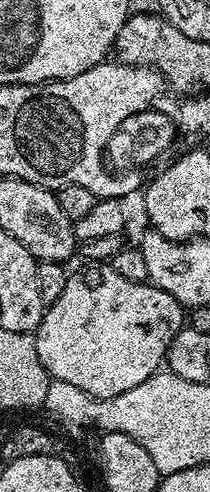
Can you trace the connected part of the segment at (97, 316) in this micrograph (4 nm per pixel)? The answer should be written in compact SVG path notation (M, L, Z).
M110 265L86 266L88 267L82 268L81 271L73 270L66 281L66 289L62 289L62 297L58 297L58 301L47 304L45 313L40 319L40 325L34 332L36 352L52 379L66 381L69 385L75 385L78 389L82 389L99 399L109 399L118 393L126 393L126 389L134 389L134 385L142 385L142 381L146 381L151 375L161 370L172 339L177 331L185 326L186 311L178 300L170 297L170 293L166 293L160 287L153 287L151 282L135 283L134 281L126 281L126 277L121 277L120 274L114 273L114 269Z

